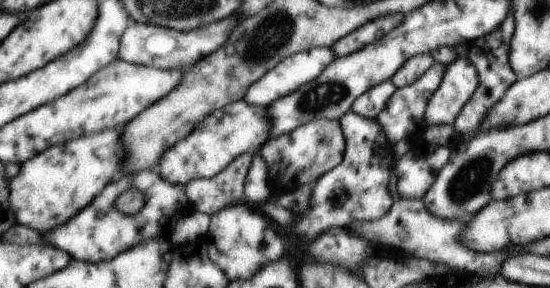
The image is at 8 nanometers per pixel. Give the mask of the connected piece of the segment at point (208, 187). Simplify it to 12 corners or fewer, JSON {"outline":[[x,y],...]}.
{"outline":[[252,154],[215,177],[190,181],[192,209],[209,215],[244,202]]}

